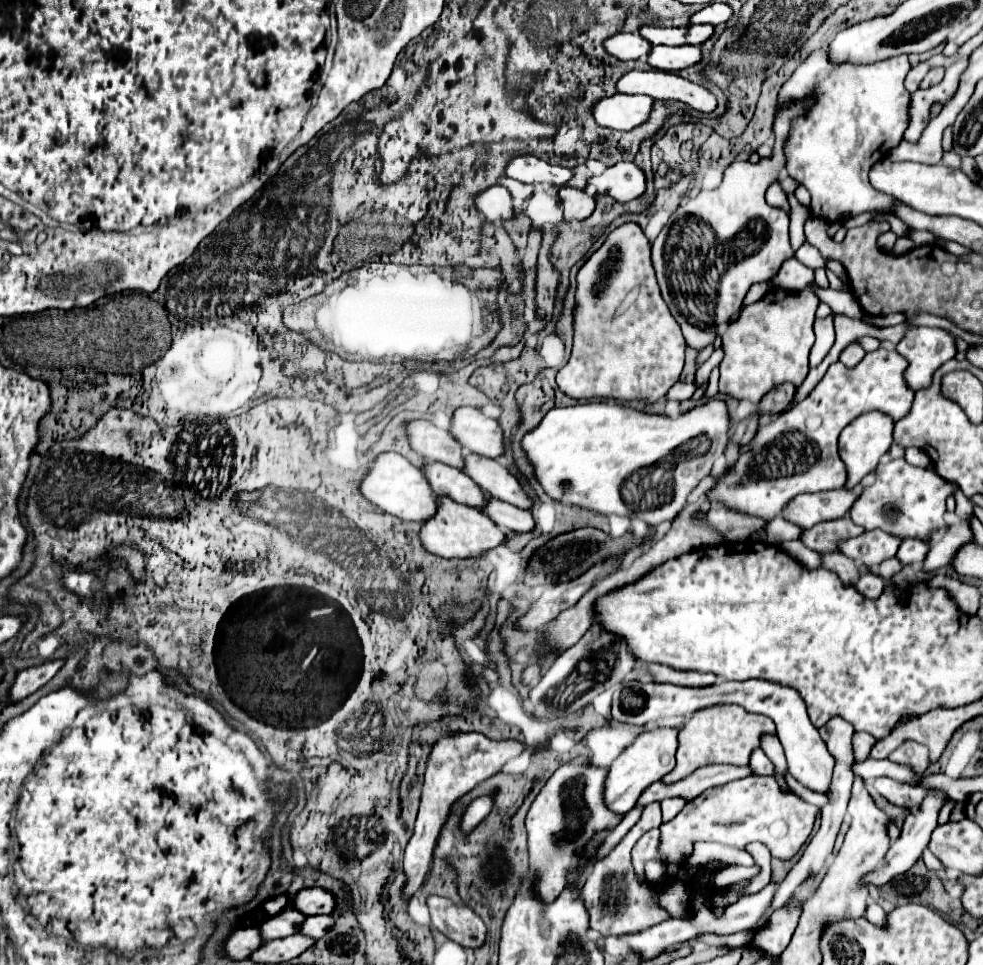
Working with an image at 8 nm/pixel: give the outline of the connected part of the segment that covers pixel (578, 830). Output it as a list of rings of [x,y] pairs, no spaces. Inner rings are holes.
[[[565,762],[555,770],[555,774],[545,782],[537,798],[527,812],[527,836],[529,836],[529,862],[533,870],[539,870],[539,882],[535,882],[535,894],[543,902],[553,902],[559,890],[567,886],[567,870],[575,866],[583,842],[595,834],[595,830],[611,830],[627,814],[611,814],[603,806],[603,782],[607,780],[609,768],[593,766],[585,762]]]

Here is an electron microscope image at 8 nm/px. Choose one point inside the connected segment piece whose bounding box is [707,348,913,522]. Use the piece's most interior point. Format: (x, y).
(797, 452)

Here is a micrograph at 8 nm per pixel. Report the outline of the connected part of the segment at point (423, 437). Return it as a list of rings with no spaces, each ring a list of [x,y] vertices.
[[[411,420],[405,424],[409,446],[425,460],[443,462],[455,468],[463,466],[463,448],[455,438],[425,420]]]

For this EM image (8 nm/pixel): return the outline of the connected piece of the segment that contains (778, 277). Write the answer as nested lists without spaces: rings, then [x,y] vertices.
[[[795,256],[785,260],[783,266],[779,268],[779,272],[773,276],[771,284],[785,288],[785,290],[801,290],[803,286],[807,286],[813,280],[813,270],[803,266]]]

